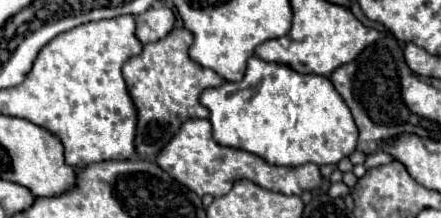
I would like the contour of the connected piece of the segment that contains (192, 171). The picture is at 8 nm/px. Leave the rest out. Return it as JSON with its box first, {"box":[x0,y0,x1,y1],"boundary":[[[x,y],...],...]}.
{"box":[156,119,322,197],"boundary":[[[190,119],[184,121],[178,129],[178,133],[166,143],[166,149],[158,153],[156,163],[170,173],[176,181],[186,185],[190,191],[196,195],[212,195],[212,197],[222,197],[226,195],[232,185],[240,179],[248,179],[268,191],[278,191],[284,195],[302,195],[302,191],[312,191],[322,183],[318,165],[306,163],[298,167],[278,167],[262,161],[260,157],[232,149],[232,147],[222,147],[212,139],[212,127],[208,119]]]}

